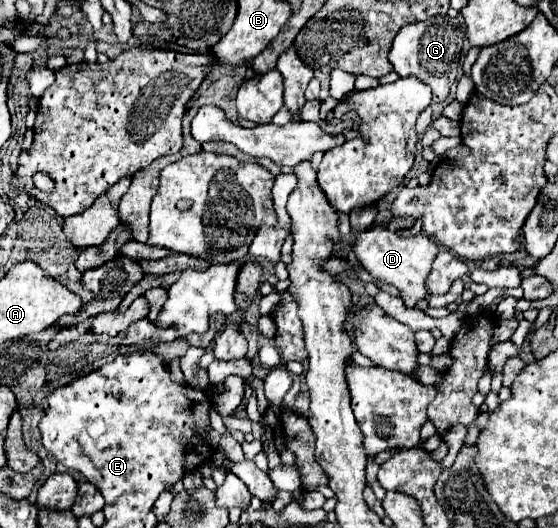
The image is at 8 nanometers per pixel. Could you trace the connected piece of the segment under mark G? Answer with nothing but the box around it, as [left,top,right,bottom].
[388,16,466,102]

